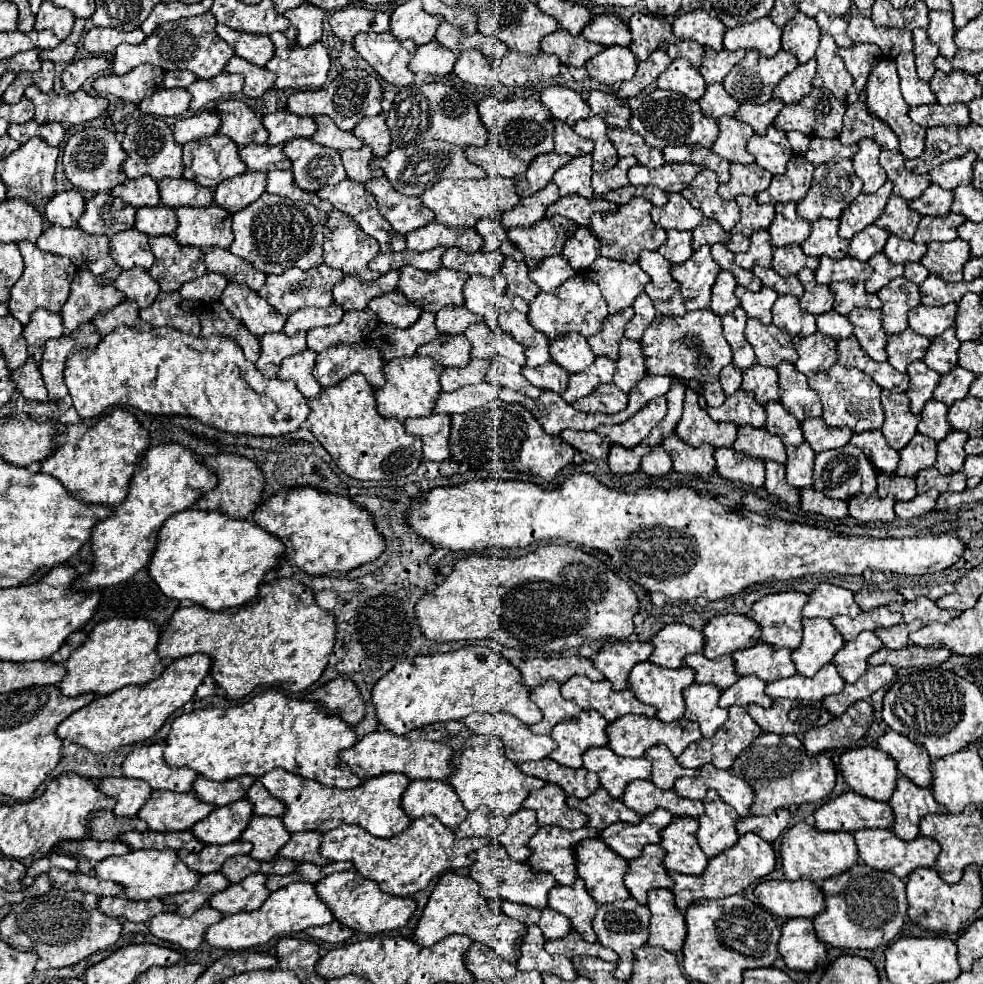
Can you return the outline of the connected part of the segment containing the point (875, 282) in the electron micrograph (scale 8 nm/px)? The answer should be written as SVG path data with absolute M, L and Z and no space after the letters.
M883 252L875 254L875 256L869 260L869 264L873 266L871 278L865 282L865 290L867 290L869 294L879 292L879 290L881 290L885 284L889 284L893 278L903 276L903 268L905 268L905 266L901 266L901 264L891 264L891 262L887 260L887 256L883 256Z

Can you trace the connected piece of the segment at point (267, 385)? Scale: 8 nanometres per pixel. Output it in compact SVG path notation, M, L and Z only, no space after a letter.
M171 326L151 328L147 332L137 328L117 328L101 338L95 348L73 350L67 358L65 384L73 398L77 414L85 418L101 416L115 406L133 406L145 414L181 414L193 416L223 432L253 434L253 436L281 436L297 430L307 414L307 398L301 396L295 382L281 378L265 378L255 364L243 356L243 350L225 336L189 336Z

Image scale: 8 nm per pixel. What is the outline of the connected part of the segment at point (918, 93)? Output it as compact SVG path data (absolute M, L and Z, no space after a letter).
M913 52L909 54L899 54L895 58L897 64L897 72L899 72L899 80L901 80L901 92L903 98L909 106L921 106L921 104L933 104L935 94L931 92L927 82L921 82L915 70L915 56Z

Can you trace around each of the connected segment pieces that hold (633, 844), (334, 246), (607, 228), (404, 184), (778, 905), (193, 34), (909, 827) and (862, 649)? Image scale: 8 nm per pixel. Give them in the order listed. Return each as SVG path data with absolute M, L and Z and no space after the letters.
M657 808L651 812L651 816L643 816L639 824L611 824L609 828L599 832L599 838L611 848L615 854L619 854L625 860L631 860L641 854L641 848L645 844L659 844L661 842L661 830L673 820L671 812L665 812L665 808Z
M335 208L327 214L323 250L325 264L331 268L339 268L345 274L355 274L365 282L381 276L367 268L369 260L379 252L379 242L373 236L367 236L345 212L339 212Z
M635 196L629 204L619 206L619 210L615 210L615 212L597 212L595 216L591 216L587 228L601 244L599 256L635 264L639 260L641 250L657 250L665 242L667 236L665 236L665 230L659 228L651 220L651 208L653 208L653 204L647 198Z
M427 140L423 144L411 144L405 148L395 148L385 158L375 158L371 162L373 168L381 168L389 178L391 186L405 196L421 196L427 188L443 178L483 178L485 172L477 164L471 164L465 158L465 148L447 144L441 140Z
M765 880L757 884L755 896L761 908L785 920L815 918L825 910L823 892L811 880Z
M211 12L181 18L177 22L165 22L155 28L151 36L143 40L143 44L131 46L131 44L119 44L113 54L113 72L115 74L127 74L139 64L153 64L161 70L191 70L197 74L197 78L213 78L223 72L227 60L235 54L233 48L217 36L215 32L215 16Z
M905 776L897 778L895 792L889 798L889 806L895 814L895 824L891 830L905 842L917 838L919 822L923 816L945 812L945 808L935 802L931 788L917 788Z
M861 632L855 640L847 642L841 652L835 654L833 658L833 664L839 672L839 676L845 680L845 682L857 682L859 676L865 674L867 670L867 658L881 650L883 644L881 640L873 634L873 632Z

